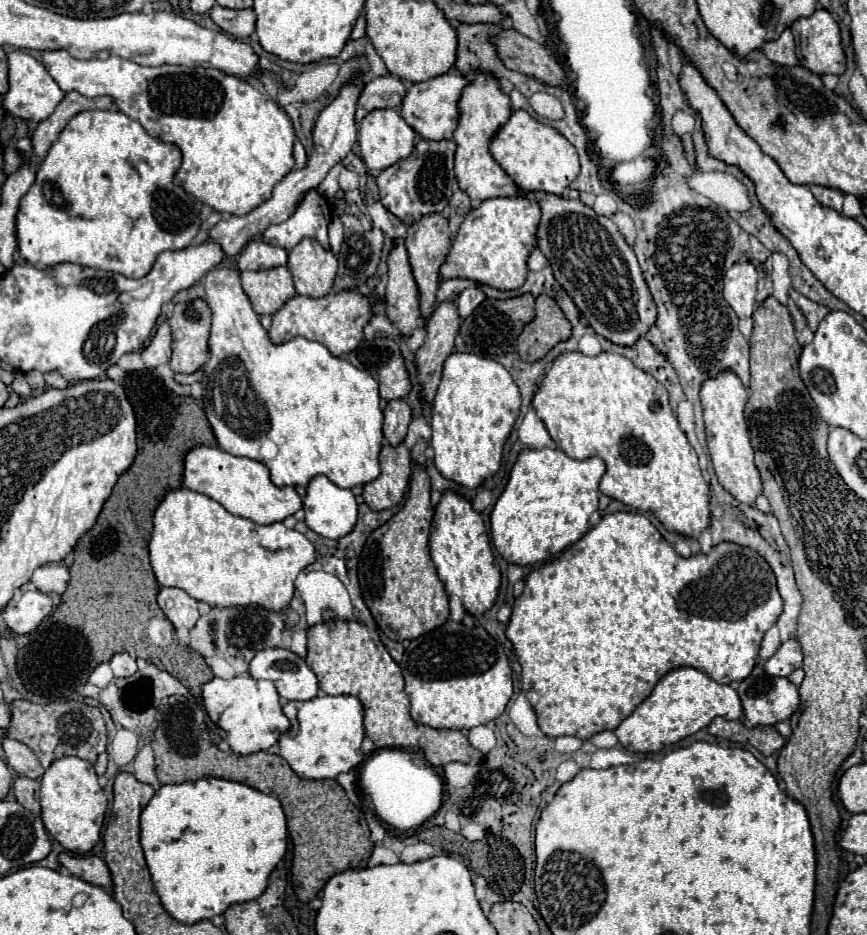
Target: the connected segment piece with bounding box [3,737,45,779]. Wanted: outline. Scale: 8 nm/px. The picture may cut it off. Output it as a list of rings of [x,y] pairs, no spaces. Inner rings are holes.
[[[3,739],[3,749],[7,755],[7,765],[17,771],[21,777],[29,777],[29,779],[41,779],[45,769],[41,767],[39,759],[35,757],[35,753],[27,747],[21,745],[19,741],[13,739]]]

